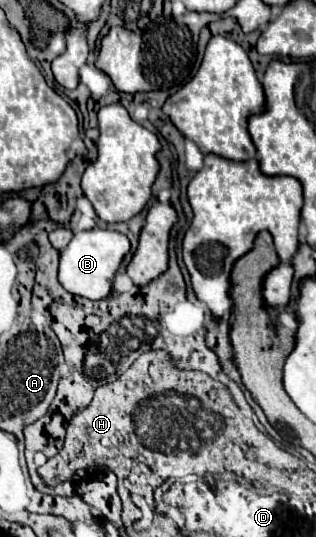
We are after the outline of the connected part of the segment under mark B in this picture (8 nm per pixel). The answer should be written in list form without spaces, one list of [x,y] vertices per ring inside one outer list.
[[[93,227],[89,231],[79,231],[61,251],[59,257],[59,283],[73,295],[87,299],[103,299],[111,293],[113,277],[121,259],[129,253],[129,239],[113,229]]]

